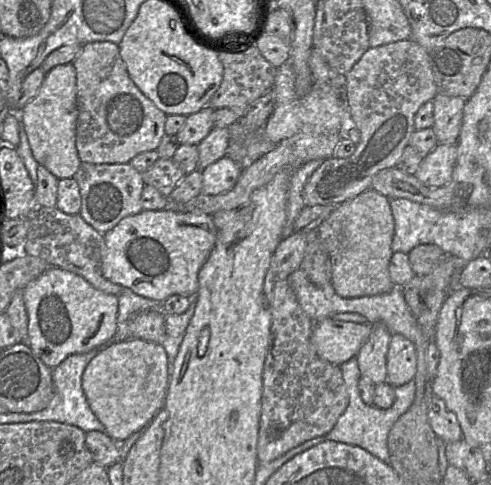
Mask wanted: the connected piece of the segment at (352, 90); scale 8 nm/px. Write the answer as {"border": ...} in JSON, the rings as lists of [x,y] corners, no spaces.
{"border":[[[401,40],[377,47],[369,47],[345,75],[350,116],[361,133],[355,151],[348,158],[331,157],[313,172],[305,184],[303,199],[306,206],[334,205],[352,199],[372,189],[374,176],[385,168],[396,167],[411,134],[415,131],[414,117],[418,109],[437,95],[429,52],[412,40]]]}

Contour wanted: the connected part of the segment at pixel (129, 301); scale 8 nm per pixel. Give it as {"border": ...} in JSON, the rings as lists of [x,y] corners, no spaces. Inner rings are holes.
{"border":[[[122,288],[118,295],[117,330],[108,344],[130,339],[128,320],[133,314],[159,308],[161,308],[161,303],[140,296],[129,288]]]}

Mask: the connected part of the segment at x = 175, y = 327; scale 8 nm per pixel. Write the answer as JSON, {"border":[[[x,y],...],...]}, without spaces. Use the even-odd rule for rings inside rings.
{"border":[[[196,298],[191,299],[190,306],[182,314],[166,314],[165,329],[166,337],[162,343],[168,357],[168,372],[171,376],[174,361],[178,355],[181,342],[184,338],[188,324],[193,317],[196,307]]]}

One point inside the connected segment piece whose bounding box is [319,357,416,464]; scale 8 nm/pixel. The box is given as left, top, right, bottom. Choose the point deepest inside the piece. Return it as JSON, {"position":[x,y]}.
{"position":[366,426]}

